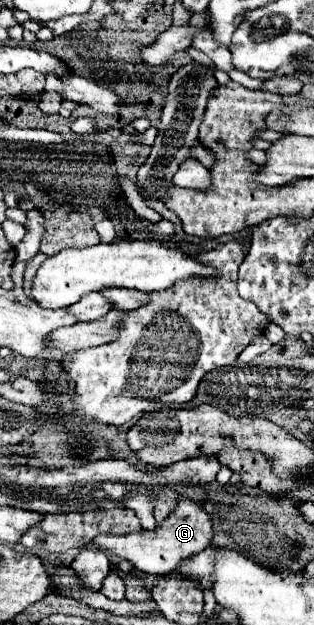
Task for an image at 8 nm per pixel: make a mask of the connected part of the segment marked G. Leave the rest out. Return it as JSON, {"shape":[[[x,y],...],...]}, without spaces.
{"shape":[[[179,499],[175,505],[175,511],[157,525],[157,531],[141,531],[141,533],[129,533],[129,535],[99,535],[95,537],[89,547],[107,551],[111,557],[121,557],[131,561],[135,571],[145,575],[163,575],[175,569],[187,555],[197,555],[205,547],[211,545],[213,539],[213,525],[211,517],[199,503],[193,503],[189,499]]]}

